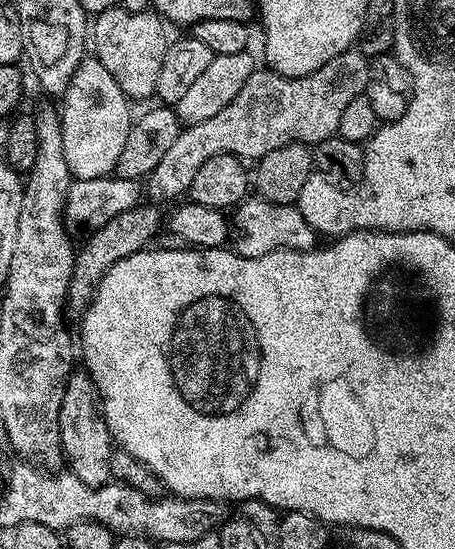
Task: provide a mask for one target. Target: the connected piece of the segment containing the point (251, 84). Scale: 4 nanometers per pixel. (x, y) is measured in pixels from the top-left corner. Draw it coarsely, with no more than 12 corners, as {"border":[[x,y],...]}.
{"border":[[367,55],[316,72],[255,69],[228,108],[185,127],[145,193],[181,199],[212,156],[257,160],[335,137]]}

